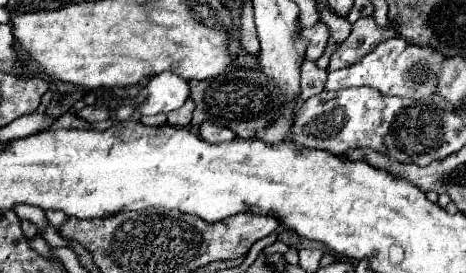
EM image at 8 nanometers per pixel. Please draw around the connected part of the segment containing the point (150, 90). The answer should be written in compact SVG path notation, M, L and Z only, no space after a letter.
M162 72L152 76L148 84L138 92L134 106L140 116L156 116L160 112L168 114L180 108L188 98L188 82L172 72Z

